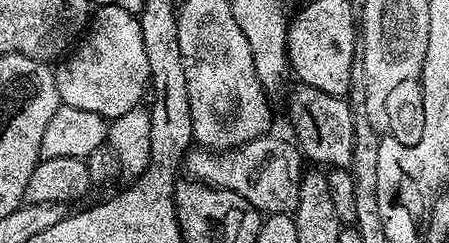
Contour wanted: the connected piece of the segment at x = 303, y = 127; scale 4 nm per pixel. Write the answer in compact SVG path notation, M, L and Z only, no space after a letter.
M297 83L295 87L288 100L288 112L292 115L292 128L296 131L294 140L301 153L309 161L317 160L324 164L320 166L351 169L356 116L347 104L349 101L342 96L314 90L314 86L309 84Z

